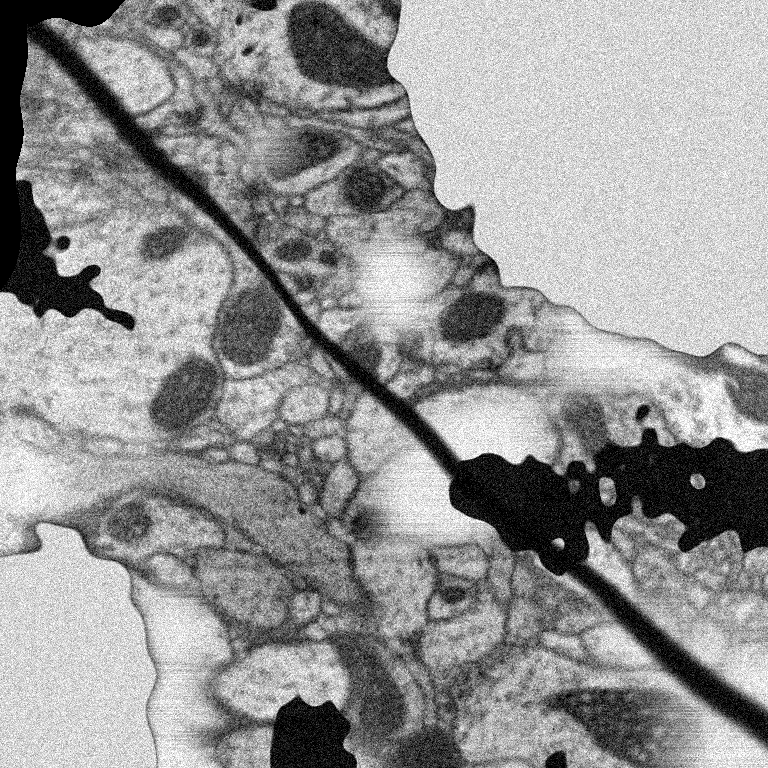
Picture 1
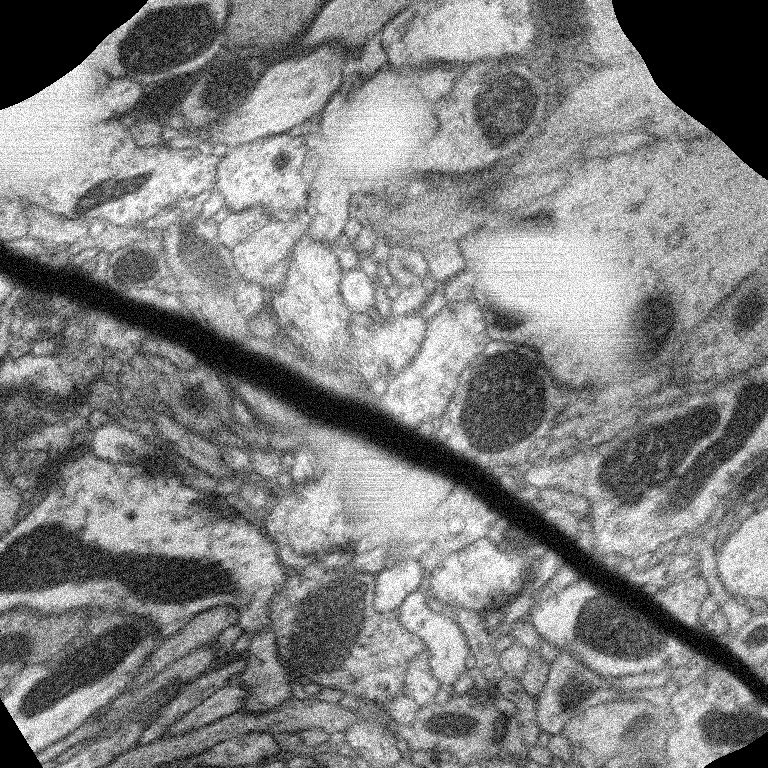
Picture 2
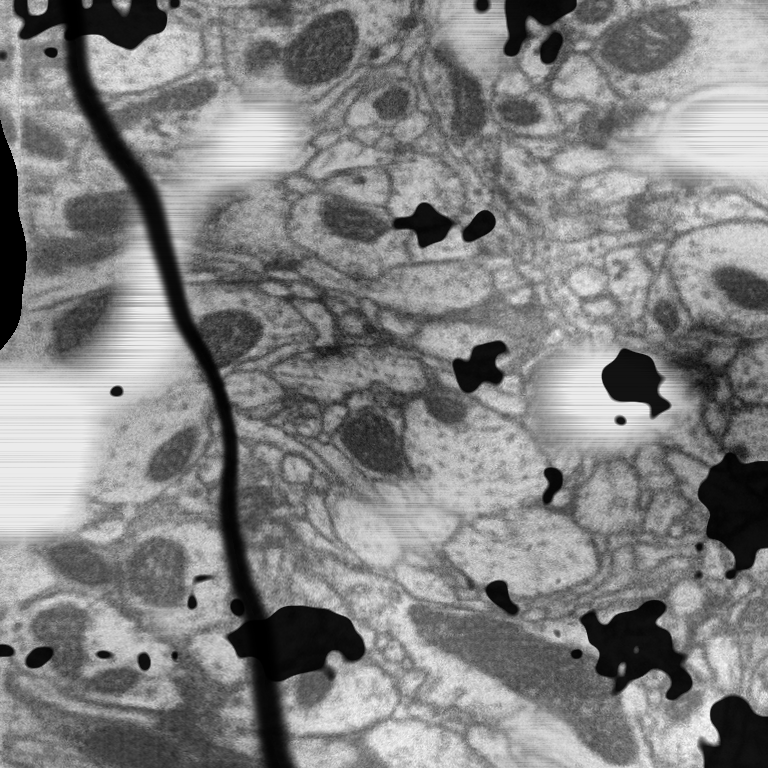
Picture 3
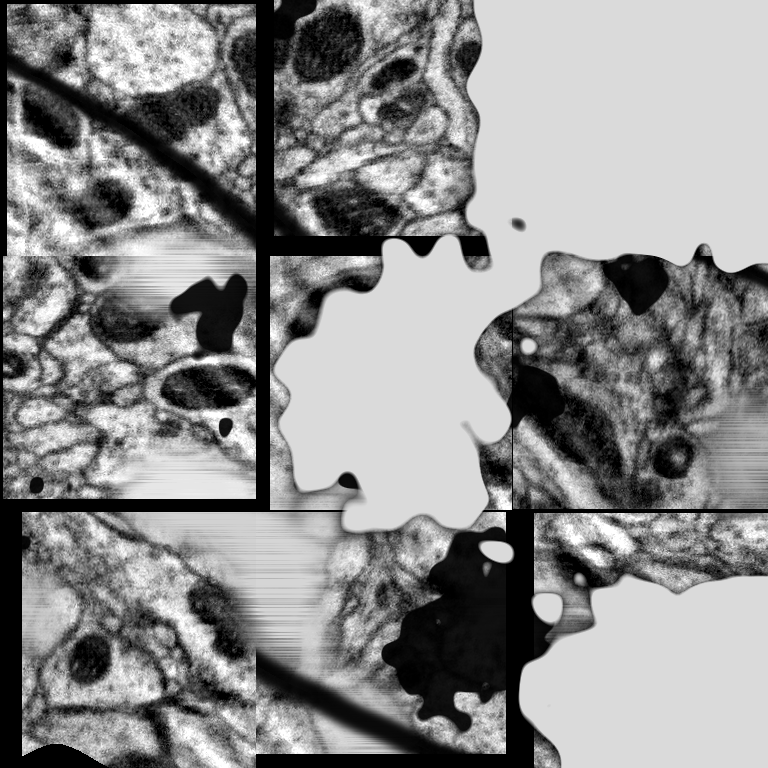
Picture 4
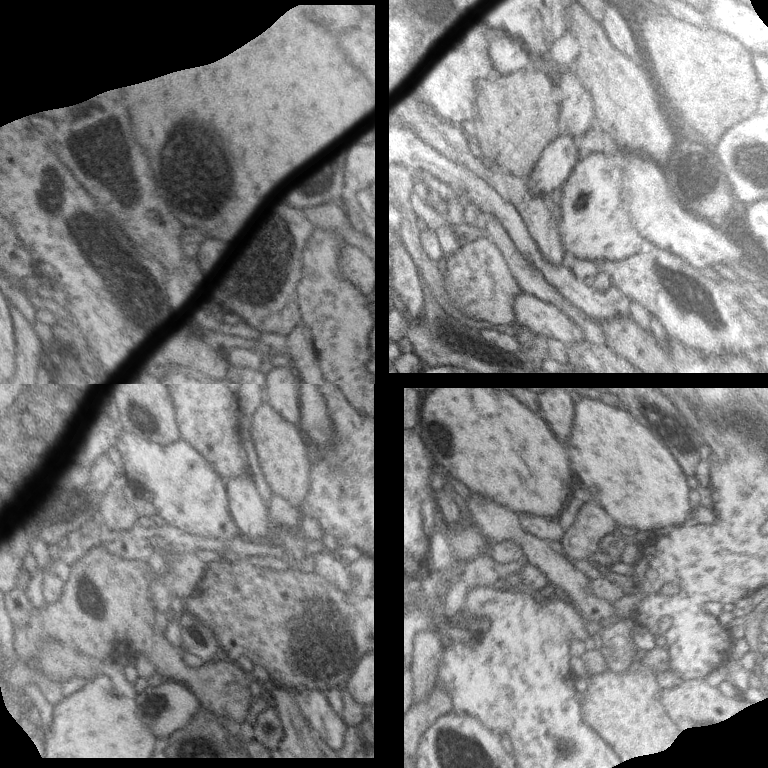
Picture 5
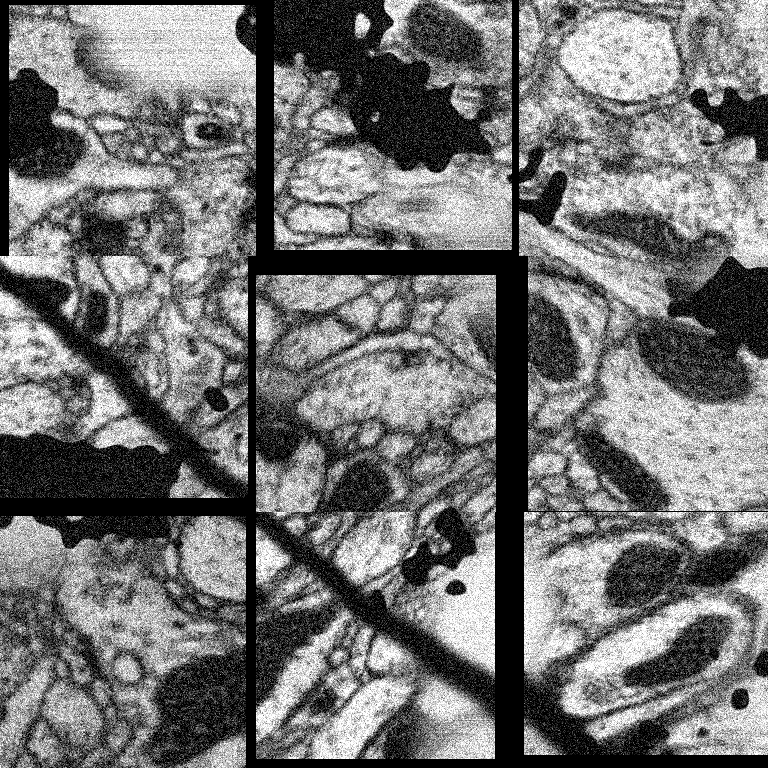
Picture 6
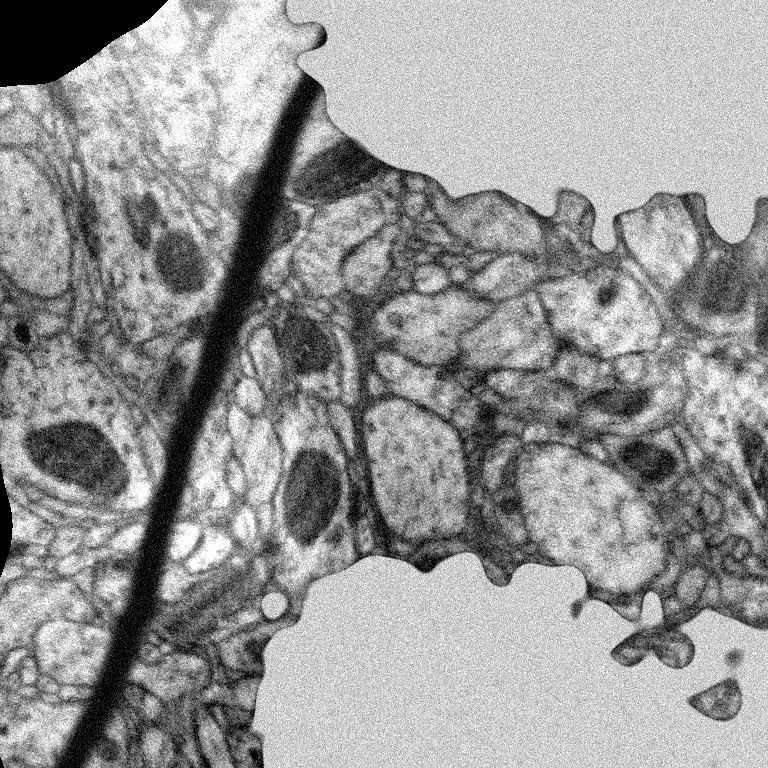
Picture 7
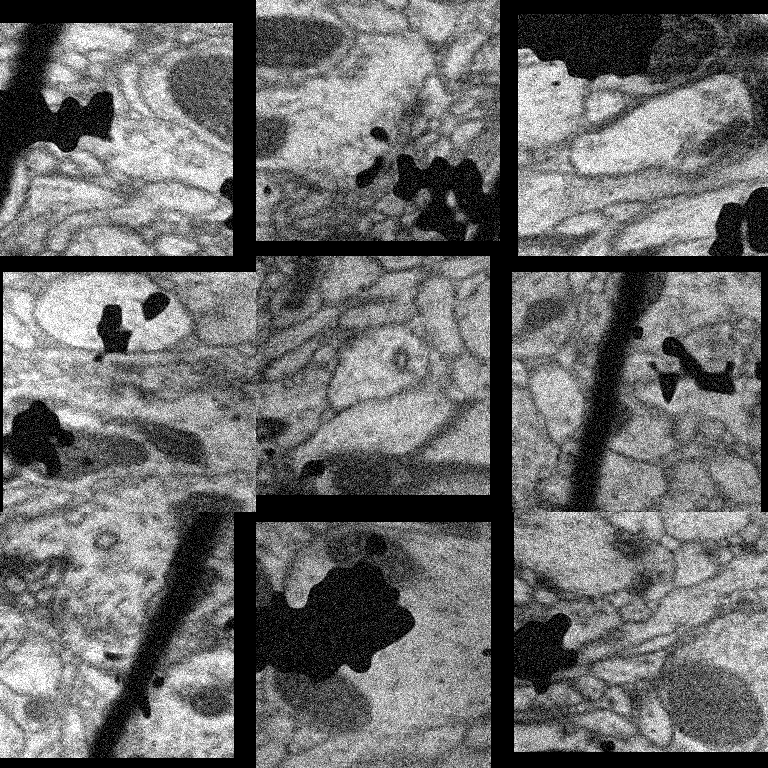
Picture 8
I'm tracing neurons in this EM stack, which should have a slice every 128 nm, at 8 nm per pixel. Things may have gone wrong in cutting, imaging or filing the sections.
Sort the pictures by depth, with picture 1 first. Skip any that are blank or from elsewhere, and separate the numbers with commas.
1, 7, 2, 8, 5, 6, 3, 4

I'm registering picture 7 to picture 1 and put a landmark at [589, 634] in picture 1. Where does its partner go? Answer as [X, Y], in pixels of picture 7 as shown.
[704, 503]

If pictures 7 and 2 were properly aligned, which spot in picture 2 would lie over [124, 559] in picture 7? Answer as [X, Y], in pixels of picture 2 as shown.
[497, 698]

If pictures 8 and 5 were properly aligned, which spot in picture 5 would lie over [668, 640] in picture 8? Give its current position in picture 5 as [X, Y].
[279, 702]

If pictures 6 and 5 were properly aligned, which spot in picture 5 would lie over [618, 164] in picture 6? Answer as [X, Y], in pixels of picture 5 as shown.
[52, 271]

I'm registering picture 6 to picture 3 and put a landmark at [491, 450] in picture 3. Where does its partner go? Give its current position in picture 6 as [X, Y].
[236, 456]

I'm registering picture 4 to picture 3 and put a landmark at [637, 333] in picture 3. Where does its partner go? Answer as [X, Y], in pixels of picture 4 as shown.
[350, 582]

